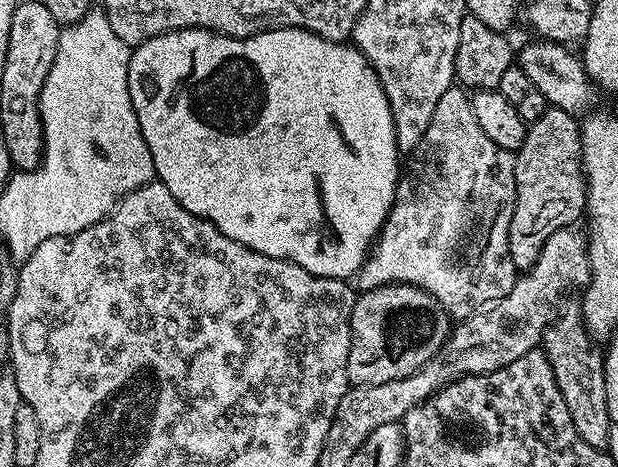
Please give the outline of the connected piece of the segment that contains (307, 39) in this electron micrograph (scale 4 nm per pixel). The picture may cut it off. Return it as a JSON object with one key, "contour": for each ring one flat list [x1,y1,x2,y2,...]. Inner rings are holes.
{"contour":[[297,27,267,29,264,33,254,33,252,37,226,37,224,33,214,33,212,29,171,29,167,33,157,35,153,39,143,41,140,45,132,48,131,58,129,59,129,99,133,99,133,111,137,111,137,123,141,127,141,135,145,135,149,155,153,155,155,176,162,185,169,187,173,199,177,199,177,203,181,203,181,207,185,207,185,211,189,211,193,215,213,223,222,233,229,235,229,239,233,239,253,251,257,251,261,255,269,255,273,259,293,261,305,271,309,271,318,277,351,279,358,274,359,269,369,256,369,250,372,248,373,242,378,238,380,229,387,222,392,203,395,202,395,188,398,187,401,176,401,168,399,169,401,154,397,147,397,135,393,127,393,111,389,107,389,99,381,87,381,79,377,79,373,67,365,59,363,52,360,49,356,49,354,44,330,41,313,31,298,29]]}

